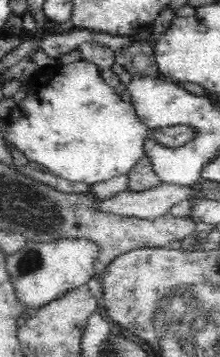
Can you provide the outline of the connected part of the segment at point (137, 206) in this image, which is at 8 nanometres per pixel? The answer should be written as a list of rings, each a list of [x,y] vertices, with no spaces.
[[[163,183],[144,192],[125,190],[105,201],[97,201],[98,210],[119,216],[154,220],[170,213],[171,208],[195,198],[192,186]]]

